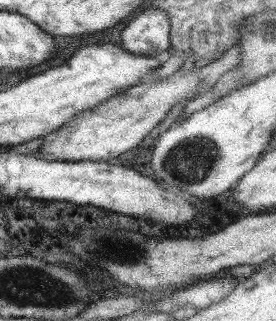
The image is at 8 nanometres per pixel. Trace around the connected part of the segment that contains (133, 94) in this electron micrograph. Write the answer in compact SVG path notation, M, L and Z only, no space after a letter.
M192 66L188 72L179 69L165 78L151 78L129 87L124 93L69 119L60 129L53 131L56 136L44 135L37 151L42 153L42 157L46 155L62 161L84 161L90 157L90 161L106 162L106 159L110 159L110 162L114 162L121 153L137 147L173 106L193 95L193 91L199 87L198 72L199 68Z

